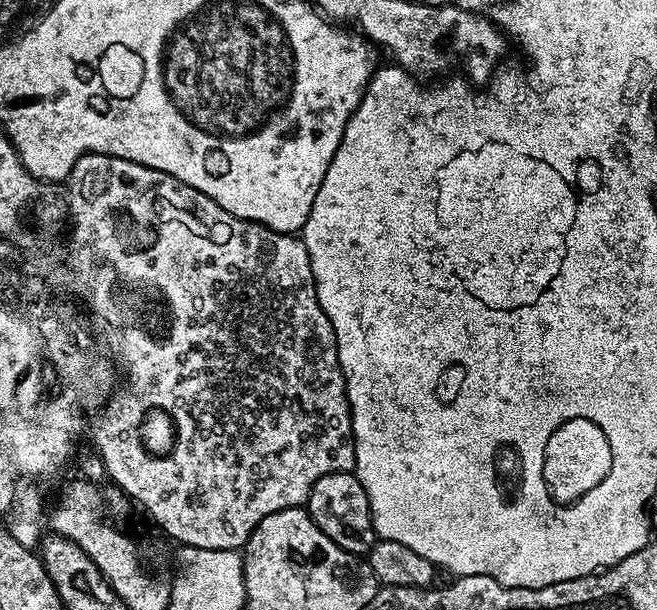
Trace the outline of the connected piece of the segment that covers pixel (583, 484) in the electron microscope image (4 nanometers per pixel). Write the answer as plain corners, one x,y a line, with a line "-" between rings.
586,418
570,419
558,426
541,453
541,483
554,498
554,506
567,508
603,484
613,464
611,441
598,422

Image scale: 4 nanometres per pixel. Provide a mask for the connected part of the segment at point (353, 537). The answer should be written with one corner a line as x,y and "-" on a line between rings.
352,472
326,474
318,478
310,490
306,511
339,548
359,557
372,551
372,545
377,539
376,529
372,527
372,511
362,482

